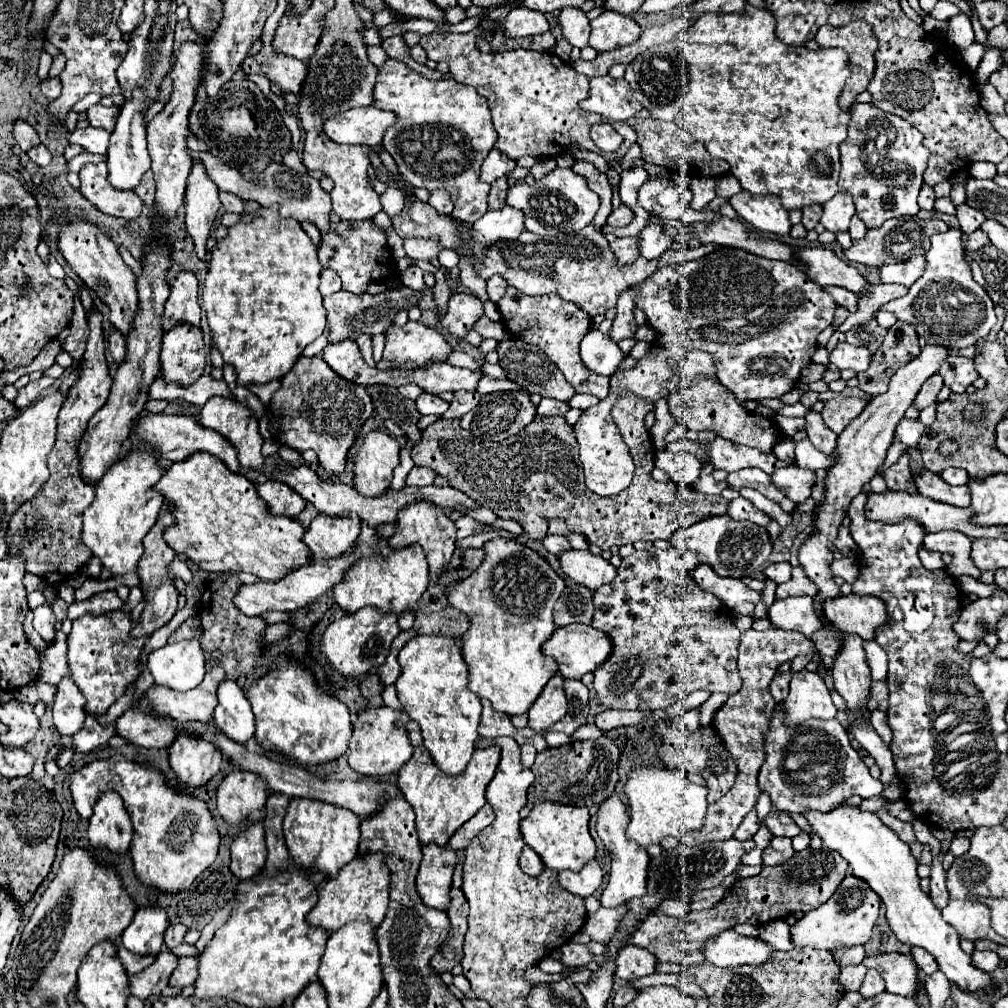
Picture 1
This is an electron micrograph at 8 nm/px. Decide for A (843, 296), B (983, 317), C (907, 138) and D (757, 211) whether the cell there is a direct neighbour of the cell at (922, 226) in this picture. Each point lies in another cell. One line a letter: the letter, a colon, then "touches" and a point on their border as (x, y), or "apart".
A: apart
B: touches (932, 236)
C: touches (891, 218)
D: apart

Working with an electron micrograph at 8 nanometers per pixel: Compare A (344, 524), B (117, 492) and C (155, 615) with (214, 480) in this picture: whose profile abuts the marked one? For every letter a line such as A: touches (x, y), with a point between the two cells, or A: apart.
A: touches (306, 545)
B: touches (159, 491)
C: touches (166, 528)

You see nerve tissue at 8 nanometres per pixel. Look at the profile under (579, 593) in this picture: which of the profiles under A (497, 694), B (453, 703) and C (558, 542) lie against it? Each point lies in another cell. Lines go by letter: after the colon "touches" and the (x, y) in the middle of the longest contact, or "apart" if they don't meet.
A: touches (553, 607)
B: apart
C: apart

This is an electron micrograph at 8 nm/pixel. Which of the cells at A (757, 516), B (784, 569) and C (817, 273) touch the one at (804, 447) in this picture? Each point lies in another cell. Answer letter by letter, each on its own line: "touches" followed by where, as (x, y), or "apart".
A: apart
B: apart
C: apart

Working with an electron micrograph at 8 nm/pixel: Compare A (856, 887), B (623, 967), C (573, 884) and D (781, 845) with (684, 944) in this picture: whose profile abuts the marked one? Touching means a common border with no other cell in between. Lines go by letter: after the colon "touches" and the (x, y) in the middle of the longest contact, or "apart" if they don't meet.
A: touches (830, 896)
B: touches (644, 948)
C: apart
D: touches (778, 864)

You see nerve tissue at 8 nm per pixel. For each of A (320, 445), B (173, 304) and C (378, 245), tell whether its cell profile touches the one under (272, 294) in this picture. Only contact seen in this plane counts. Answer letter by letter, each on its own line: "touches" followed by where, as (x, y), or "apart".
A: touches (292, 366)
B: touches (199, 301)
C: touches (318, 259)

